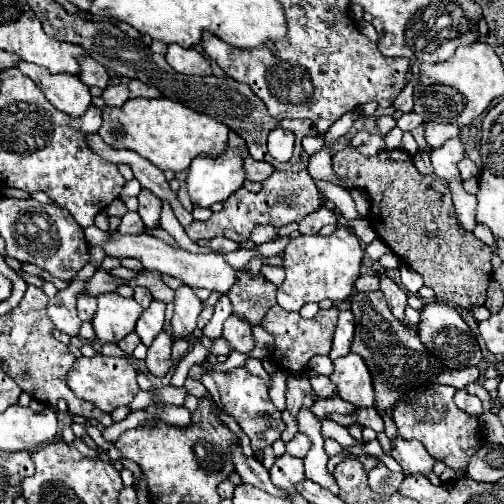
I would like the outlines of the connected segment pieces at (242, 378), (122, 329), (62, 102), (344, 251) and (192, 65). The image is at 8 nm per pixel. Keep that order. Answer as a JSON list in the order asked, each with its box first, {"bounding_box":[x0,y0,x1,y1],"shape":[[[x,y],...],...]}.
[{"bounding_box":[190,363,284,449],"shape":[[[200,363],[190,369],[190,377],[200,379],[200,375],[204,371],[208,371],[214,377],[214,381],[218,385],[218,393],[220,393],[220,401],[222,401],[224,409],[238,421],[238,425],[242,427],[242,431],[248,435],[252,449],[264,449],[264,447],[272,445],[276,439],[280,439],[280,435],[284,431],[284,423],[280,419],[280,411],[274,407],[274,403],[268,397],[266,383],[260,377],[250,375],[244,367],[232,369],[228,373],[218,373],[216,369],[202,367]]]},{"bounding_box":[92,293,144,343],"shape":[[[118,293],[98,295],[98,311],[92,319],[94,331],[104,343],[118,343],[134,331],[134,325],[144,309],[134,299],[124,299]]]},{"bounding_box":[18,63,90,117],"shape":[[[22,63],[18,67],[24,75],[28,75],[46,95],[46,99],[60,111],[80,117],[90,105],[90,89],[80,81],[78,75],[70,73],[50,73],[44,67]]]},{"bounding_box":[278,225,364,311],"shape":[[[340,225],[332,235],[300,235],[290,239],[284,251],[284,269],[286,279],[278,287],[278,305],[286,311],[300,311],[306,303],[320,303],[322,299],[332,299],[334,303],[346,301],[354,283],[360,275],[364,251],[360,247],[360,239],[344,225]]]},{"bounding_box":[166,43,212,75],"shape":[[[172,43],[172,45],[168,45],[166,61],[168,61],[168,65],[172,65],[172,69],[176,69],[184,75],[212,75],[210,63],[196,49],[182,49],[180,45]]]}]

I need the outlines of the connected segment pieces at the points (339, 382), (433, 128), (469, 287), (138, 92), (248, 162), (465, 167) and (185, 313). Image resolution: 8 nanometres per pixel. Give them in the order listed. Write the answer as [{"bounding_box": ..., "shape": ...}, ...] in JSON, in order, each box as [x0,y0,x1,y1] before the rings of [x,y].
[{"bounding_box":[330,353,374,407],"shape":[[[348,353],[334,361],[334,373],[330,375],[332,383],[338,387],[338,395],[352,403],[354,407],[372,407],[374,405],[374,387],[370,371],[364,359],[356,353]]]},{"bounding_box":[426,123,458,147],"shape":[[[428,123],[426,125],[426,141],[428,141],[430,147],[440,147],[456,135],[458,135],[456,125],[438,125],[438,123]]]},{"bounding_box":[332,147,494,315],"shape":[[[346,147],[338,151],[332,157],[334,173],[342,179],[346,179],[350,185],[366,191],[370,195],[372,207],[370,207],[370,225],[378,233],[378,237],[396,253],[402,257],[402,261],[418,271],[424,277],[424,285],[434,289],[436,299],[440,303],[448,303],[454,307],[466,309],[471,315],[472,307],[484,305],[486,301],[486,289],[492,281],[492,253],[494,249],[480,239],[474,237],[472,231],[466,231],[456,215],[452,195],[448,193],[448,185],[438,175],[420,175],[418,169],[412,163],[412,157],[406,151],[394,149],[394,151],[380,151],[374,157],[364,157],[354,147]]]},{"bounding_box":[128,79,162,99],"shape":[[[132,79],[128,83],[130,87],[130,97],[148,97],[148,99],[154,99],[154,97],[162,97],[162,93],[156,89],[156,87],[150,87],[148,83],[142,83],[138,79]]]},{"bounding_box":[244,155,274,183],"shape":[[[250,155],[244,159],[244,169],[246,169],[246,179],[252,179],[252,181],[258,181],[262,183],[266,177],[270,177],[270,173],[274,171],[274,167],[270,163],[264,163],[264,161],[256,161],[252,159]]]},{"bounding_box":[458,157,476,179],"shape":[[[464,157],[460,163],[458,163],[458,169],[460,169],[460,175],[462,175],[462,179],[470,179],[470,177],[474,177],[476,175],[476,165],[474,165],[474,161],[472,159],[468,159],[468,157]]]},{"bounding_box":[170,285,202,339],"shape":[[[182,285],[174,297],[174,315],[170,319],[172,337],[174,339],[190,337],[192,331],[196,329],[200,311],[202,311],[202,301],[192,293],[188,285]]]}]

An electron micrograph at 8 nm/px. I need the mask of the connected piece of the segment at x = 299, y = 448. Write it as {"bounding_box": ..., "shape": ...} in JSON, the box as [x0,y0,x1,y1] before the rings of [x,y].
{"bounding_box":[286,433,310,459],"shape":[[[296,433],[294,435],[294,439],[290,441],[290,443],[286,443],[286,451],[290,453],[290,455],[294,455],[294,457],[300,457],[300,459],[304,459],[306,457],[306,453],[308,453],[308,449],[310,449],[310,439],[304,435],[304,433]]]}

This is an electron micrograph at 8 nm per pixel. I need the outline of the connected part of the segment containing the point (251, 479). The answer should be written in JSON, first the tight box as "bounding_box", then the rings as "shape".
{"bounding_box":[232,447,288,497],"shape":[[[240,447],[234,449],[232,461],[236,465],[236,473],[242,477],[244,483],[254,485],[254,487],[258,487],[258,489],[262,489],[262,491],[266,491],[266,493],[270,493],[274,497],[288,497],[288,491],[286,489],[280,489],[280,487],[272,485],[268,469],[262,463],[258,463],[254,457],[252,459],[246,459],[242,455],[242,449]]]}

